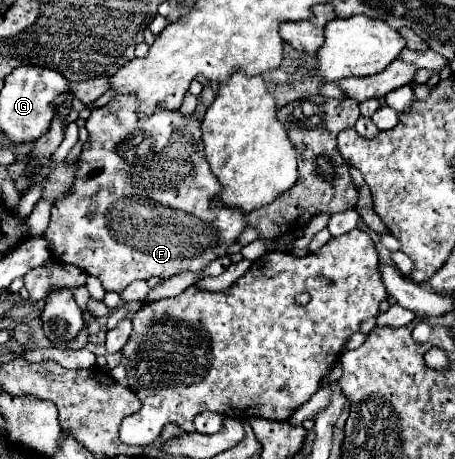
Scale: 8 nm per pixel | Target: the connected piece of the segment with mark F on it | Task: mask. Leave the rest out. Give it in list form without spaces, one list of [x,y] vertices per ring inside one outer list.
[[[116,95],[108,105],[100,107],[100,109],[94,109],[90,113],[90,117],[86,119],[86,129],[88,129],[88,141],[84,143],[84,151],[80,153],[80,171],[76,171],[76,179],[72,183],[72,191],[54,203],[52,207],[52,219],[50,219],[50,225],[44,233],[44,237],[48,239],[50,243],[50,249],[54,253],[54,257],[62,263],[72,263],[80,269],[84,269],[88,275],[94,275],[102,281],[104,289],[106,291],[124,291],[132,281],[136,279],[148,279],[152,275],[160,277],[160,279],[168,279],[180,271],[200,271],[204,269],[210,261],[218,259],[218,257],[224,257],[226,255],[226,249],[236,243],[238,235],[244,231],[246,227],[246,215],[240,213],[240,211],[234,211],[234,209],[220,209],[220,207],[210,207],[212,203],[212,195],[216,195],[220,191],[220,183],[216,181],[216,177],[212,175],[206,159],[204,159],[204,153],[202,153],[202,141],[200,141],[200,121],[190,115],[190,117],[182,117],[178,111],[166,111],[166,109],[156,109],[152,117],[148,119],[140,119],[136,115],[136,97],[132,95]]]

